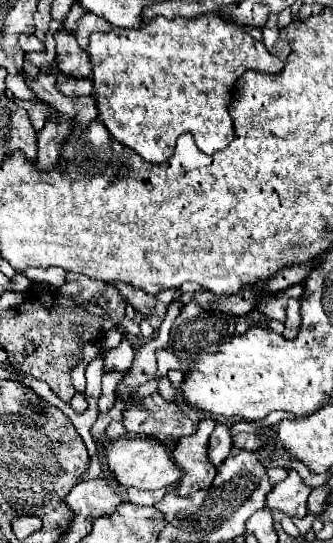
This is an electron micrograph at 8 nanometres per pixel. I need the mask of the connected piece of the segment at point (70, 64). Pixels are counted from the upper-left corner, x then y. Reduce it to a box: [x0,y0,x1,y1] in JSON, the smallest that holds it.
[54,31,92,77]

